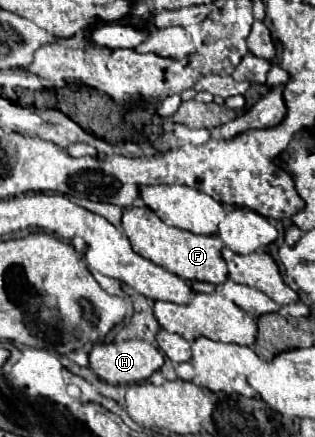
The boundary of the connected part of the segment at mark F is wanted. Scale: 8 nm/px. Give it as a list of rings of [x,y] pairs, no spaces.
[[[129,208],[123,214],[123,232],[127,234],[131,248],[155,262],[157,266],[181,276],[187,282],[211,282],[211,284],[223,284],[227,280],[227,264],[221,256],[221,248],[225,246],[219,236],[199,236],[191,234],[173,226],[167,226],[163,220],[155,216],[149,208]]]

